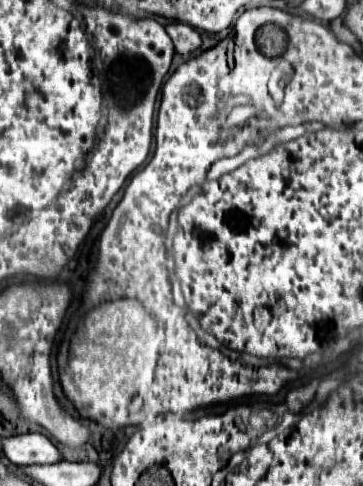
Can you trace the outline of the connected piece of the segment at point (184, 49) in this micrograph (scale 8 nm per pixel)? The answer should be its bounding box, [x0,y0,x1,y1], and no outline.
[166,23,202,55]

